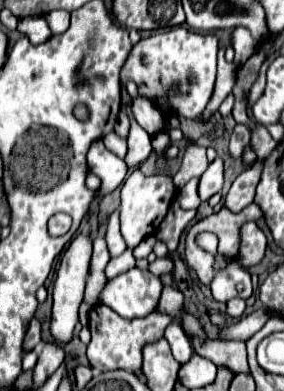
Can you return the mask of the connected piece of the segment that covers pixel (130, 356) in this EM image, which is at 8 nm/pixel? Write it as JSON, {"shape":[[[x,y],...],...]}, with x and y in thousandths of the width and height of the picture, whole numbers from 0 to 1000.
{"shape":[[[342,775],[313,801],[313,847],[320,877],[306,882],[306,918],[342,949],[440,944],[468,954],[496,954],[496,887],[511,877],[539,877],[539,867],[567,867],[581,836],[602,826],[595,806],[567,806],[560,795],[504,811],[504,816],[440,816],[412,806],[391,785]]]}

